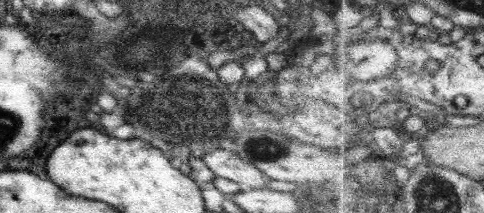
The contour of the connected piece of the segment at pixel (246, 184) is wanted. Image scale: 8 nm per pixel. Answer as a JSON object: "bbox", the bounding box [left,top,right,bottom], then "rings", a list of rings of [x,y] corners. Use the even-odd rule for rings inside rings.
{"bbox":[201,148,269,191],"rings":[[[215,148],[211,152],[205,152],[201,160],[216,178],[237,183],[242,191],[265,188],[265,184],[269,182],[269,179],[263,177],[263,174],[252,164],[243,162],[235,152],[229,152],[229,150]]]}

